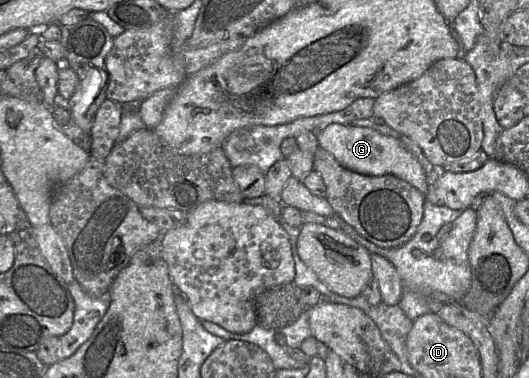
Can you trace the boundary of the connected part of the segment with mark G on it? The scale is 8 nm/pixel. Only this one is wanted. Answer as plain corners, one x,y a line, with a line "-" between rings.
330,124
316,135
319,147
328,151
348,170
367,176
393,175
426,195
428,182
422,165
397,139
371,128
342,124

